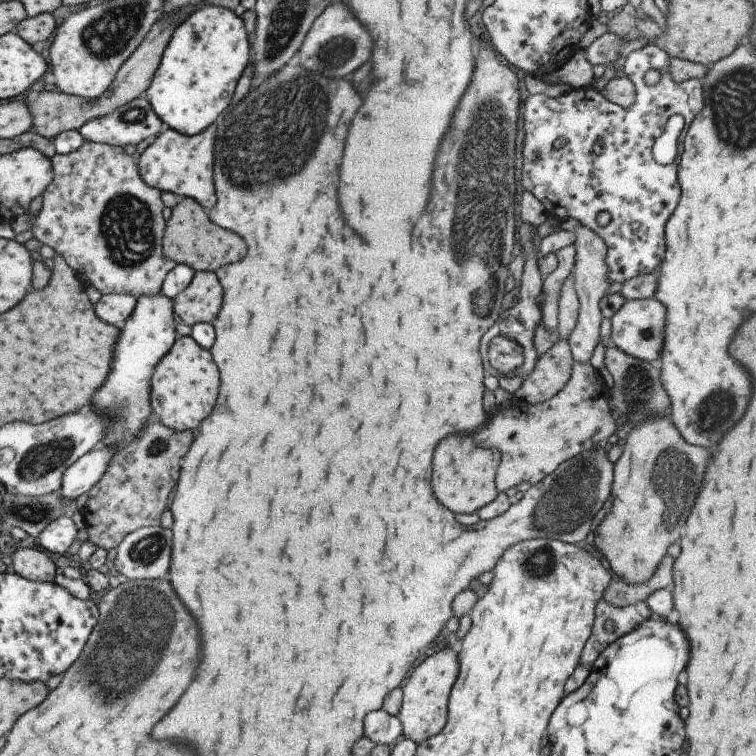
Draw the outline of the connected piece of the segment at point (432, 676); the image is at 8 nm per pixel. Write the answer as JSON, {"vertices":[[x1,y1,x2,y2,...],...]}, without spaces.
{"vertices":[[450,646,429,656,414,668,414,672,408,676,408,682,404,686,404,702,400,714,397,716,403,724,402,737,420,744,434,734,442,732,442,728,446,726,446,708,449,696,458,673,458,657]]}

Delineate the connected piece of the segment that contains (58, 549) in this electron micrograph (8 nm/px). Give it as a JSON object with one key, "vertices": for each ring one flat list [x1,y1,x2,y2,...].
{"vertices":[[60,517,51,522,38,537,46,550,63,555,74,544,78,530,70,517]]}

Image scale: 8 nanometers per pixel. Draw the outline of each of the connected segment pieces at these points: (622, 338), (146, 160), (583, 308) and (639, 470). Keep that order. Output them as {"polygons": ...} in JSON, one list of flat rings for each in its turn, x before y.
{"polygons":[[[656,297,626,301,610,319,611,340,613,344,626,354,637,359,660,364,660,352,663,352,664,324,666,324,666,308,658,304]],[[210,125,201,133,188,136,168,129,154,138,151,143,136,156,137,167,147,185,163,192,173,192,179,198,193,198,207,210,216,204,214,190,215,134,218,126]],[[578,227,575,240,576,252,574,268,574,284,576,294,579,298,579,315,574,330,569,334,567,342,571,348,573,359,576,363,590,363,590,358,600,342,600,324,602,324,602,313,600,312,600,300,606,296,606,290,612,283,609,279,609,268,607,267,607,244,601,236,598,236,591,228]],[[646,414,647,419,634,425,622,442,623,453,613,468,612,507,596,528,593,541,593,550,602,555,613,577,634,586,647,583,668,548,682,538,710,458,710,450,682,440,666,414,653,419]]]}

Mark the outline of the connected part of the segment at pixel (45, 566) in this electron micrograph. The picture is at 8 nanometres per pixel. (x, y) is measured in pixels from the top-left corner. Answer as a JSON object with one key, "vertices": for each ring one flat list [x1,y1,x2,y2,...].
{"vertices":[[36,547,18,548,11,557,16,574,29,581,54,582,56,565,42,550]]}

